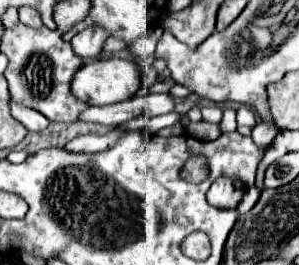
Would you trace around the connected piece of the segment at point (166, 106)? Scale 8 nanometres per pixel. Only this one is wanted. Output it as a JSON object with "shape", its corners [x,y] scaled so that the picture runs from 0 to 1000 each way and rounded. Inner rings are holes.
{"shape":[[[498,355],[492,362],[492,430],[532,438],[565,430],[585,408],[585,370],[572,355]]]}

